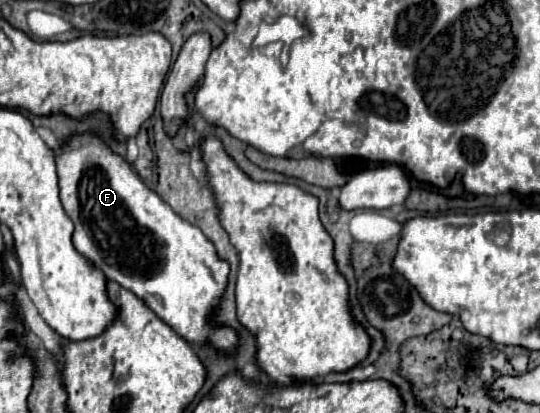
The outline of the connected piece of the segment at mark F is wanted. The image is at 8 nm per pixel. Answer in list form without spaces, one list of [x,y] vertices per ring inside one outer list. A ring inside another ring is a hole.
[[[89,135],[75,137],[61,149],[61,155],[57,157],[57,173],[63,209],[75,225],[73,247],[89,257],[109,281],[135,293],[161,321],[191,345],[197,349],[209,347],[221,357],[233,357],[239,347],[239,333],[225,323],[213,321],[213,313],[223,301],[229,283],[229,261],[219,257],[213,241],[209,241],[199,227],[173,213],[173,209],[131,171],[131,165],[111,153],[101,139]]]

